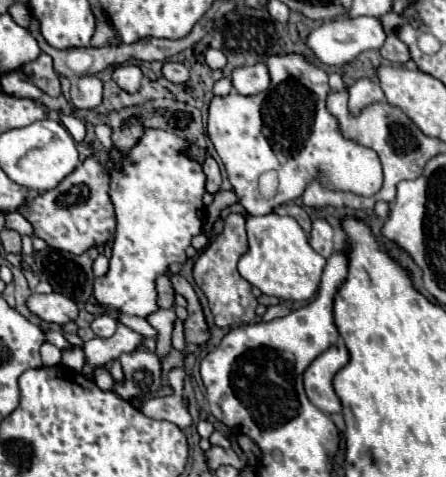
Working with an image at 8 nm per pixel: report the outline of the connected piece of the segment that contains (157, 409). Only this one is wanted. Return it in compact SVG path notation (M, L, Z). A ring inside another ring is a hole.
M175 395L147 399L141 405L141 411L147 417L151 417L151 419L165 419L165 421L175 423L181 429L185 429L185 427L191 425L191 417L189 417L187 407L183 405L183 399L181 397L175 397Z

